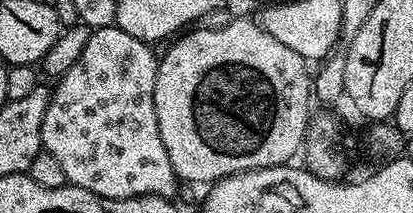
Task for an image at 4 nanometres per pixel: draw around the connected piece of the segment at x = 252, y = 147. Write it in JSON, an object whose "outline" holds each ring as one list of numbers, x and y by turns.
{"outline":[[256,19,253,20,233,20,230,24,225,24,222,28,201,28,205,26,197,26,192,30,186,31,184,34,178,35,176,39,168,45,169,49,165,52,165,57,162,55,157,62,157,77,155,78,155,118,159,122,159,134,163,138,163,146,167,146,167,158,171,158,171,166,175,170,178,181,185,182,190,180,193,184,205,184,204,186,212,185,214,182,234,176,240,172,247,170,255,170,256,168,273,168,276,164,289,164,292,161,292,156,302,151,305,142,305,131,309,128,311,119,311,111,309,112,309,96,311,100,311,68,306,60,299,54,295,54,295,50,291,50,287,46,283,46,283,42,279,42,279,38,271,38,271,34,266,28,261,27]]}

